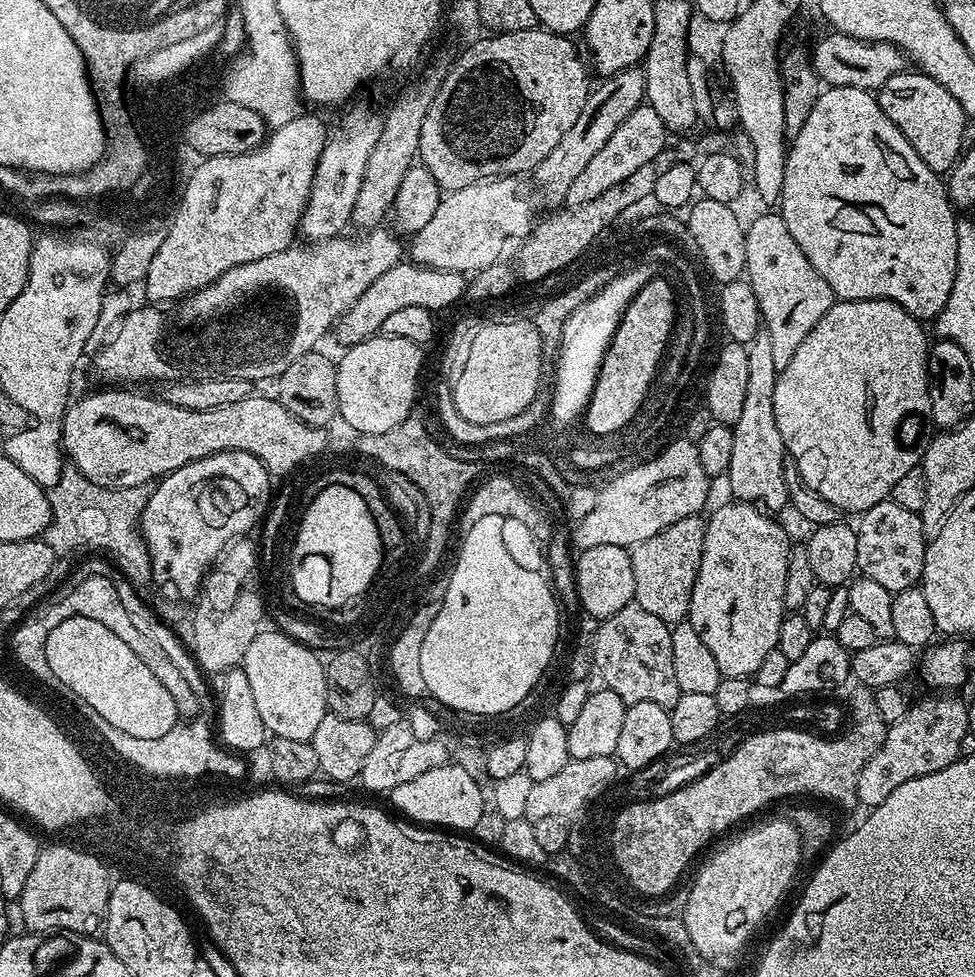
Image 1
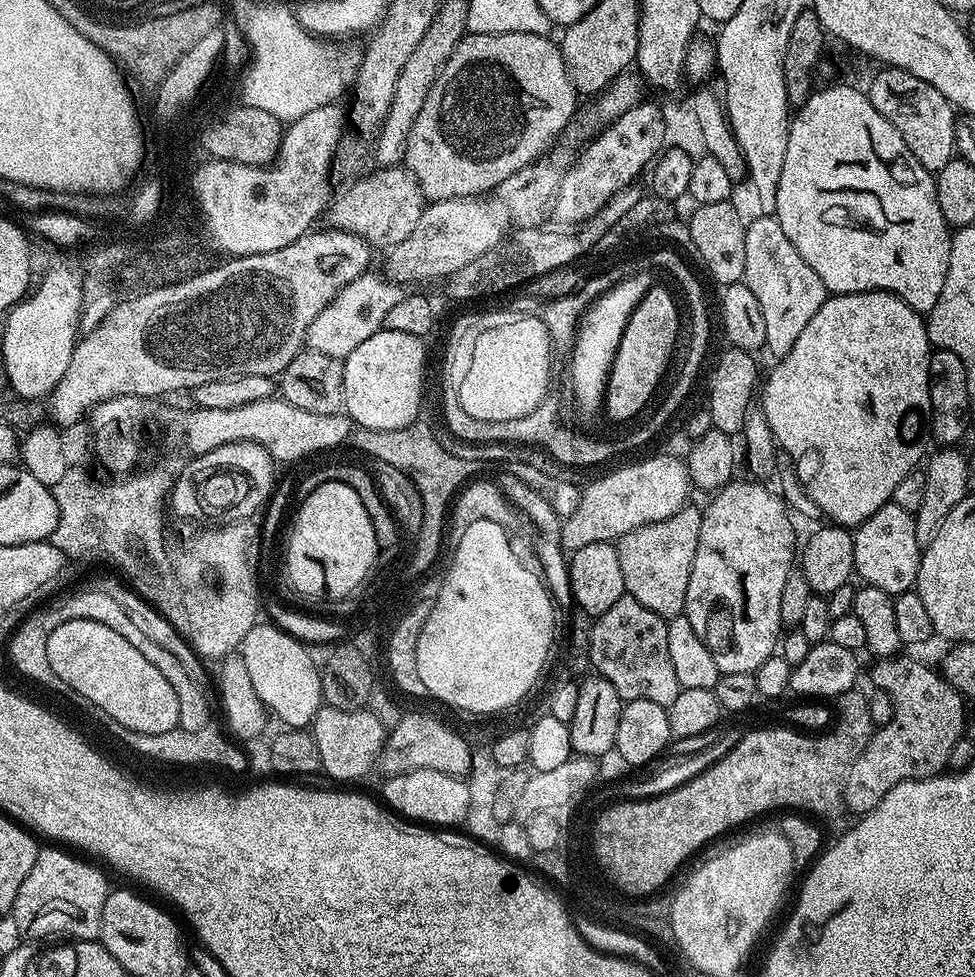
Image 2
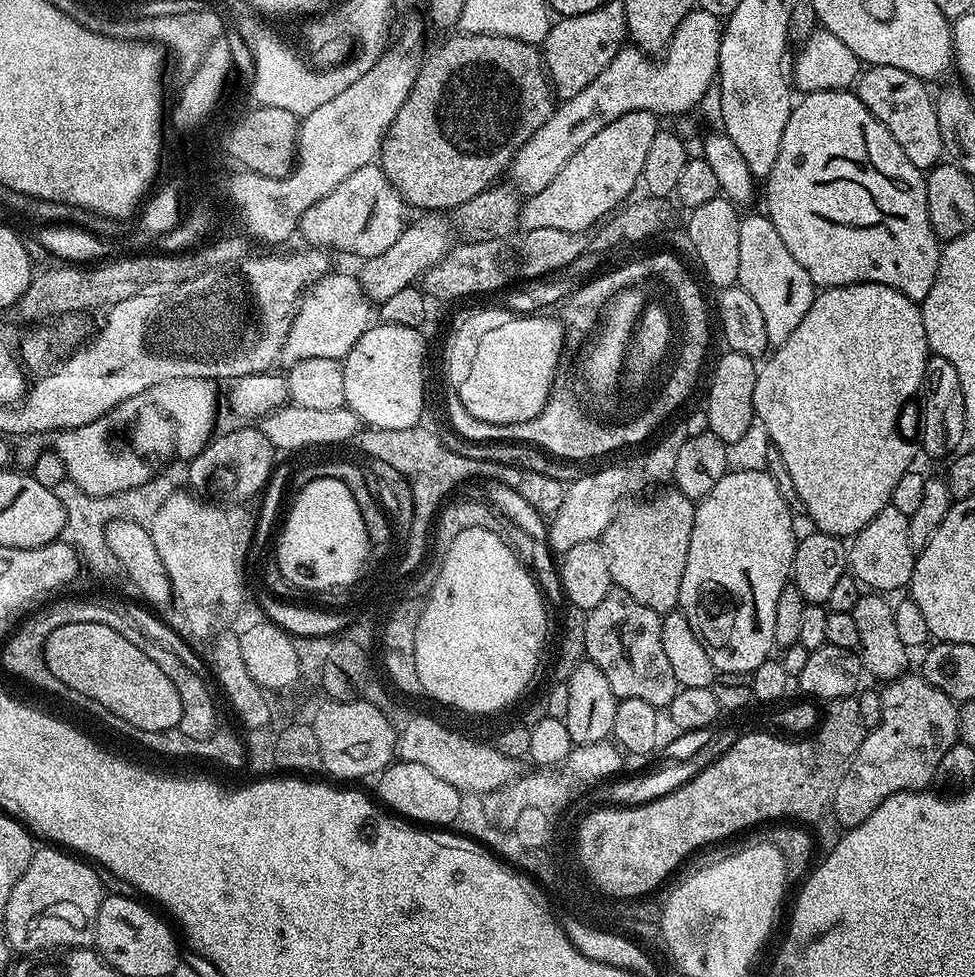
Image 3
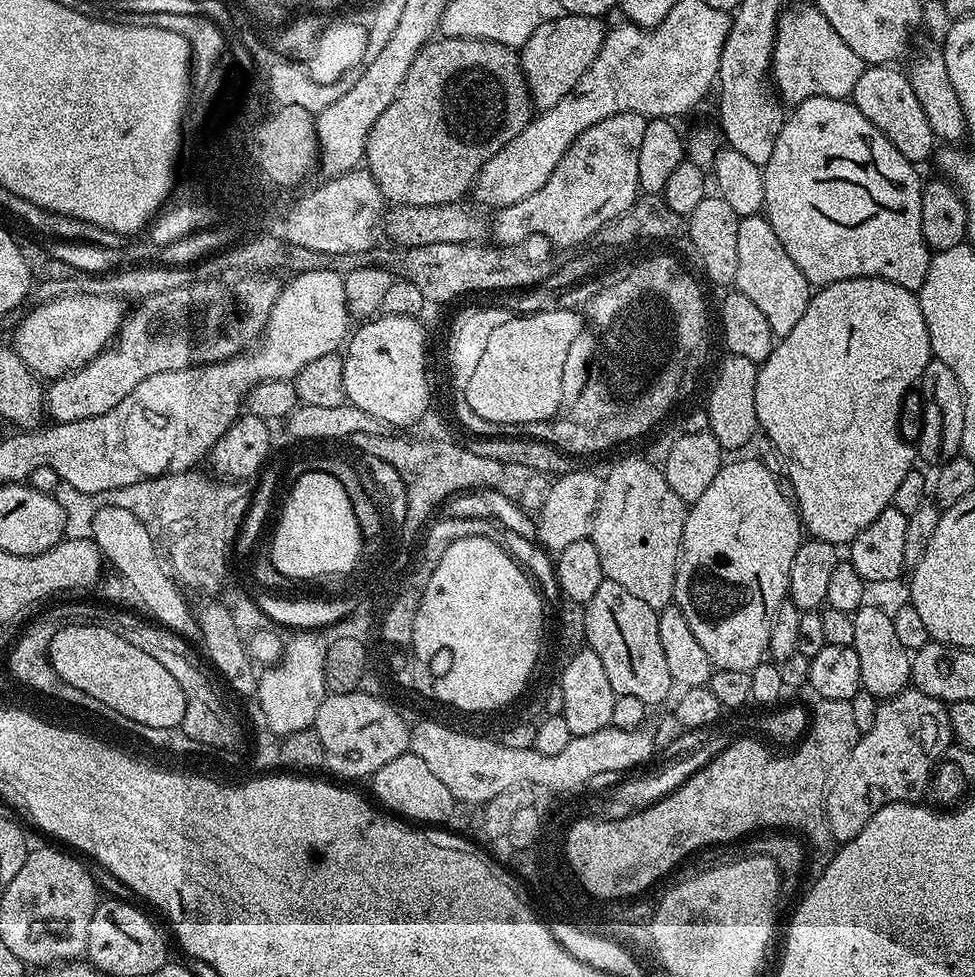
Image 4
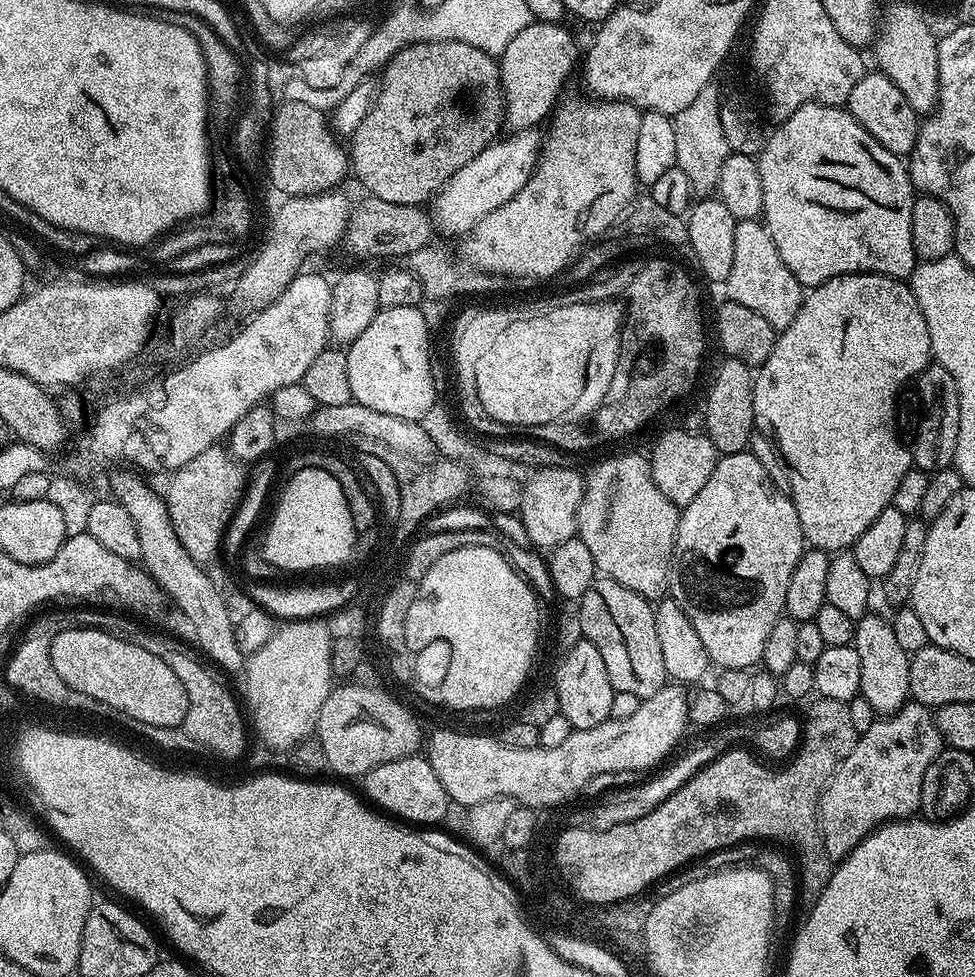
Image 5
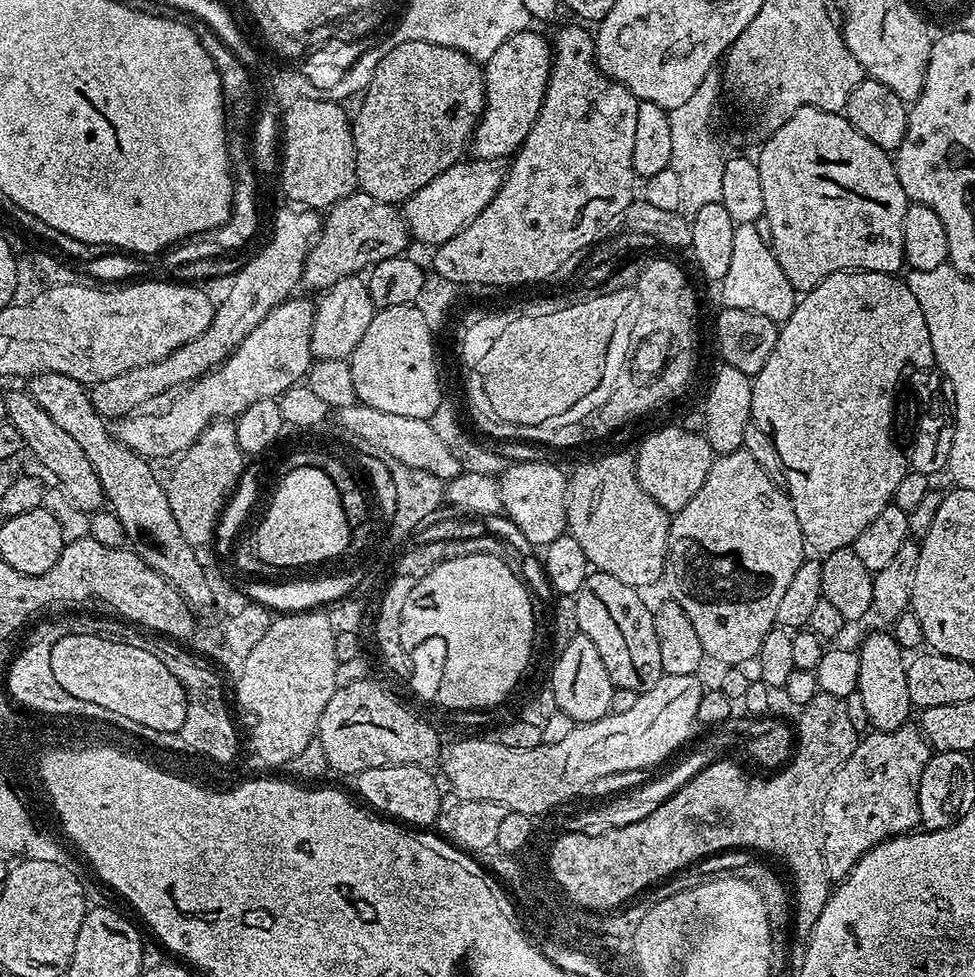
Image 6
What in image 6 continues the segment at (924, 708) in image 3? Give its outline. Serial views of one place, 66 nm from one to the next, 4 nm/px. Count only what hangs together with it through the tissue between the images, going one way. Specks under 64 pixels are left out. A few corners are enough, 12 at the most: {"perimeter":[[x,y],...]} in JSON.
{"perimeter":[[912,722],[869,731],[820,807],[822,866],[845,880],[920,824],[933,749]]}

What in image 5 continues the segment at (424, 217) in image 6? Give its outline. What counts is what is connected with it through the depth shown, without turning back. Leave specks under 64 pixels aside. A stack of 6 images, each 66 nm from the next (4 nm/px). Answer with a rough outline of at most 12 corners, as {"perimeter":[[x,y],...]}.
{"perimeter":[[536,128],[497,139],[430,201],[463,237],[506,206],[542,151]]}

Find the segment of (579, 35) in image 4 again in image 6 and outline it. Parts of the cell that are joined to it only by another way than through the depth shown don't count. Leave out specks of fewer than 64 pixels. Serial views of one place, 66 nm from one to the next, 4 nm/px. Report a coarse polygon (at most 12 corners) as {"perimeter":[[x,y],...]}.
{"perimeter":[[516,33],[483,65],[477,160],[514,157],[542,110],[554,53]]}

